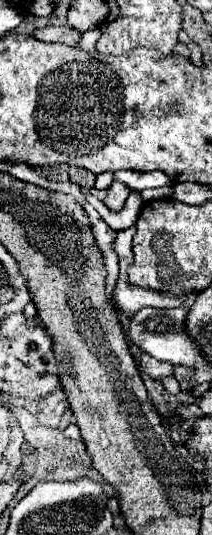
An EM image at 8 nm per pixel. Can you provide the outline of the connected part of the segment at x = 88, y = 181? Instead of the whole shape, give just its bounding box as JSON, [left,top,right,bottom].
[69,166,97,188]

